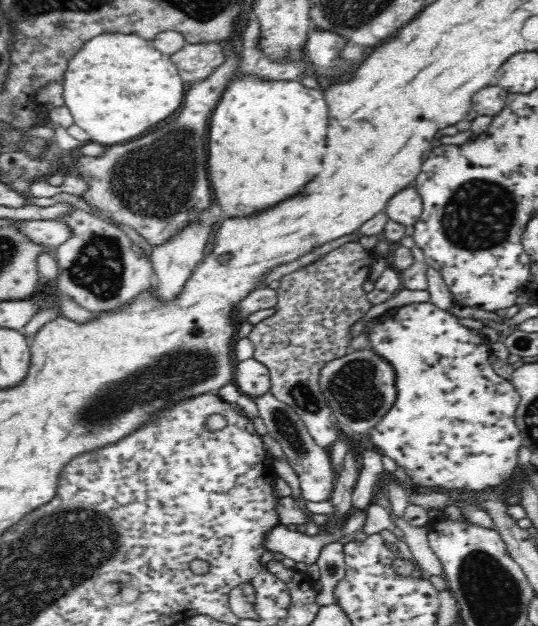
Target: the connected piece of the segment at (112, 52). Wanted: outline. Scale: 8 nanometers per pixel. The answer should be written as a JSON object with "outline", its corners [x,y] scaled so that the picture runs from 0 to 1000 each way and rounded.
{"outline":[[[186,56],[152,72],[152,78],[130,94],[126,113],[115,123],[119,165],[138,184],[145,203],[164,216],[165,227],[216,232],[264,216],[275,203],[316,187],[342,158],[342,129],[331,120],[316,91],[283,75],[279,65],[249,56]]]}

